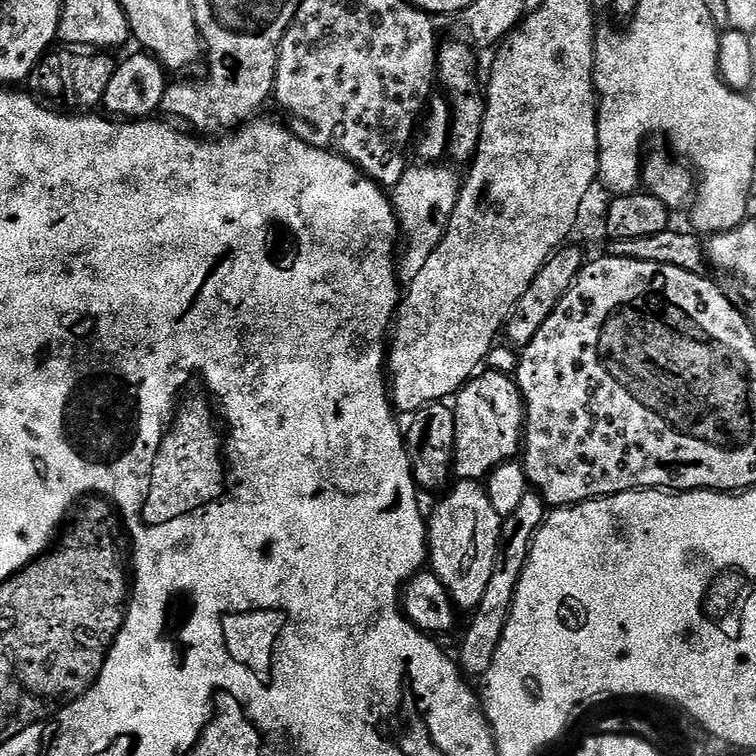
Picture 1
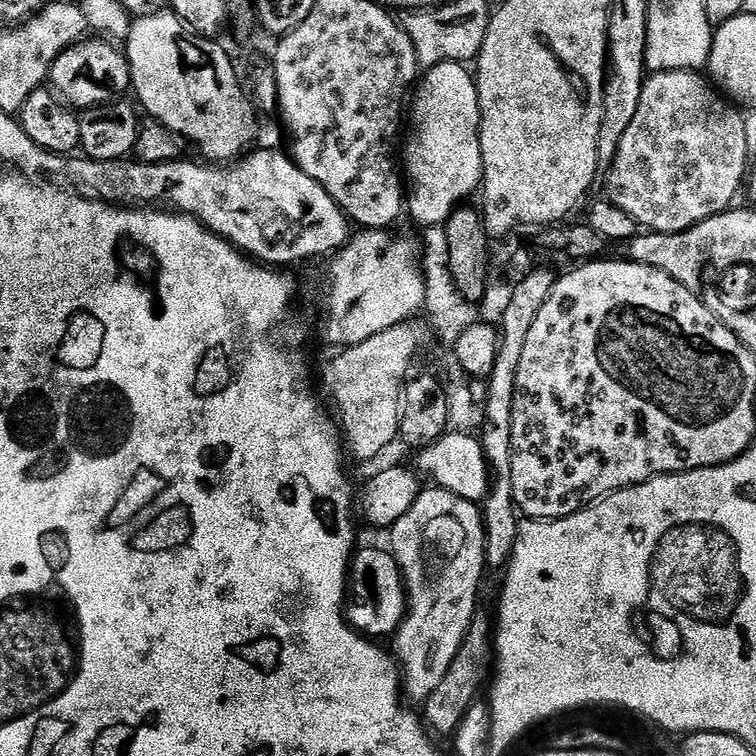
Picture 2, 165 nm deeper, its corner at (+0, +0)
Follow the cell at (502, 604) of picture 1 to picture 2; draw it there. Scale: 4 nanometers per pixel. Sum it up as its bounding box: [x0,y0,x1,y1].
[422,614,494,737]

